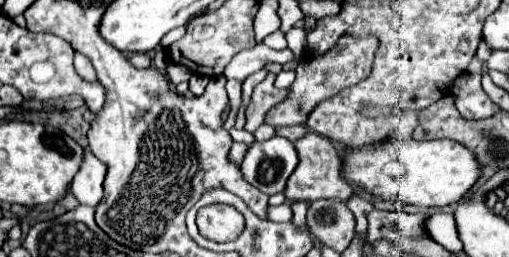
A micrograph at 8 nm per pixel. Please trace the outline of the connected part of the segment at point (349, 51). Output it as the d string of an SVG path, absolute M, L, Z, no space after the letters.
M342 36L342 40L338 40L336 48L332 52L328 52L326 56L320 56L314 60L300 60L300 64L296 68L296 80L290 86L290 96L282 104L270 108L270 112L264 118L264 124L270 124L274 128L304 124L308 120L310 110L318 102L332 98L340 90L358 84L360 80L364 80L370 74L376 48L378 48L378 40L374 36L368 36L368 38Z

